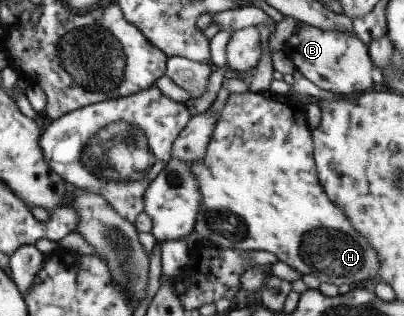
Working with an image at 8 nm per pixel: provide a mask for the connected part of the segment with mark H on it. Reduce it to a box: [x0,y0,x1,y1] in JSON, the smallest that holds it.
[192,91,380,287]

